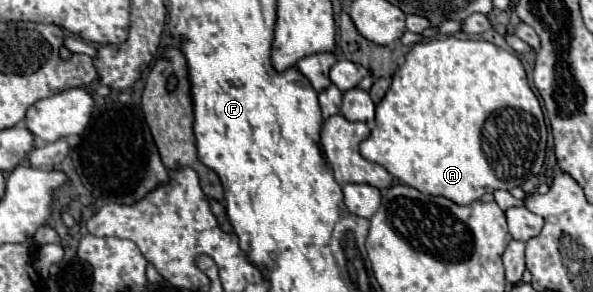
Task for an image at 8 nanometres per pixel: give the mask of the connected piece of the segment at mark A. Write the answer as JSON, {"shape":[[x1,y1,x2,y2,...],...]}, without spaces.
{"shape":[[442,37,442,39,434,39,428,43,416,43,410,53,406,55,404,65,400,65,392,77,392,85,390,85,390,93,384,95,384,99,376,105,376,127,370,133,370,137,366,141,360,143,360,155,366,161,378,163,382,165,392,177,400,179,402,183,418,189,420,193,426,195,440,195,446,197,458,205,468,205,472,201,478,201,484,193,492,193,496,189,514,189,520,187,524,181,528,181,530,177,536,177,542,169,544,163,544,149,546,149,546,125,544,125,544,115,540,109,540,103,536,99,536,95,532,93,524,67,520,63,520,59,514,53,508,53,500,47,496,47,494,43,488,43,484,39,456,39,456,37]]}

